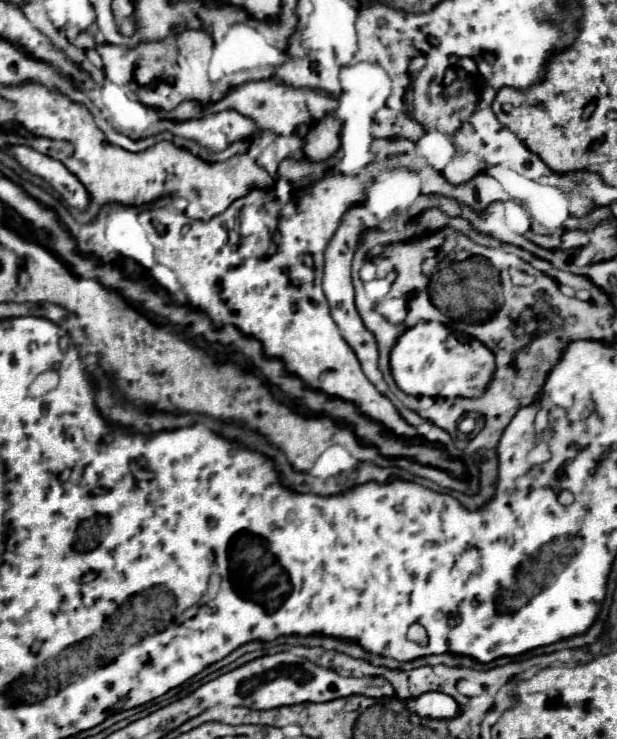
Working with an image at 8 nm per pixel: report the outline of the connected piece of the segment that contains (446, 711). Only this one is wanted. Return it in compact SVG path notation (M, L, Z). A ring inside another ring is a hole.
M438 691L422 693L416 699L406 699L404 705L408 711L428 719L452 719L460 713L458 703L450 695L438 693Z

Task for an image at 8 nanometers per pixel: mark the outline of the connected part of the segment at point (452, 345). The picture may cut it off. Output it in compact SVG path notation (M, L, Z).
M430 321L408 329L390 353L396 385L414 397L480 397L496 373L494 353L476 339L460 341L442 323Z

